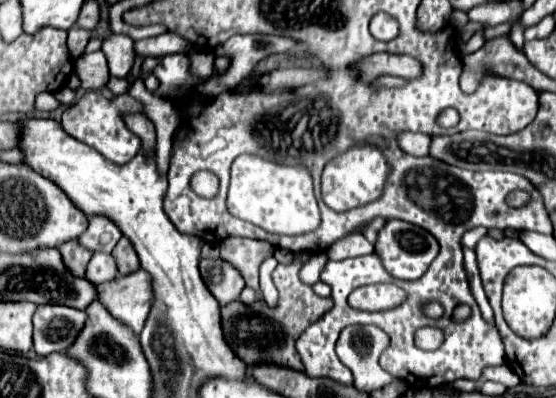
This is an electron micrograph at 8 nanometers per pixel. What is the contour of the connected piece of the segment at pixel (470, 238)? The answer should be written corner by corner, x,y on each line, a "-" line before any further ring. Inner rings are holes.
483,226
473,228
463,235
461,243
465,247
475,248
475,244
479,242
479,238
483,238
485,234
487,234
487,230

